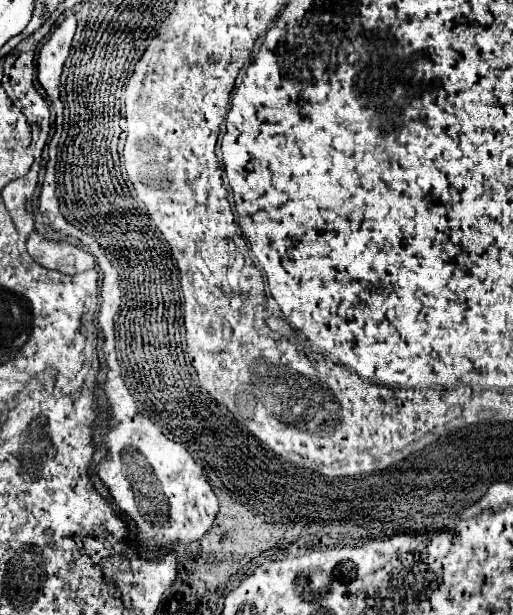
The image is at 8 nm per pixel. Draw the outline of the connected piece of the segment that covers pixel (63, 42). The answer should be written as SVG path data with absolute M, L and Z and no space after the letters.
M70 14L48 38L48 42L40 48L38 54L38 82L46 90L48 100L54 108L60 110L60 72L64 60L70 56L72 38L77 30L75 14Z

